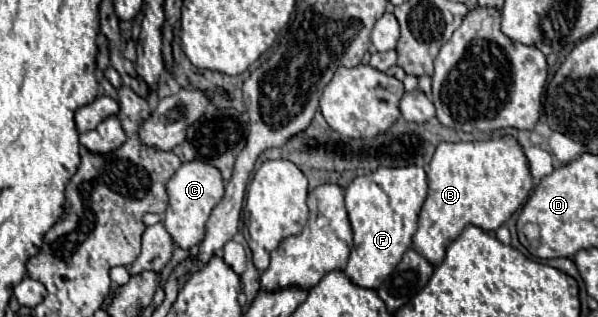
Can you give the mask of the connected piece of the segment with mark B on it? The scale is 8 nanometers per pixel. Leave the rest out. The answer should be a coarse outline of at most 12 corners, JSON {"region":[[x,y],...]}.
{"region":[[513,136],[441,142],[413,248],[433,266],[533,188]]}

